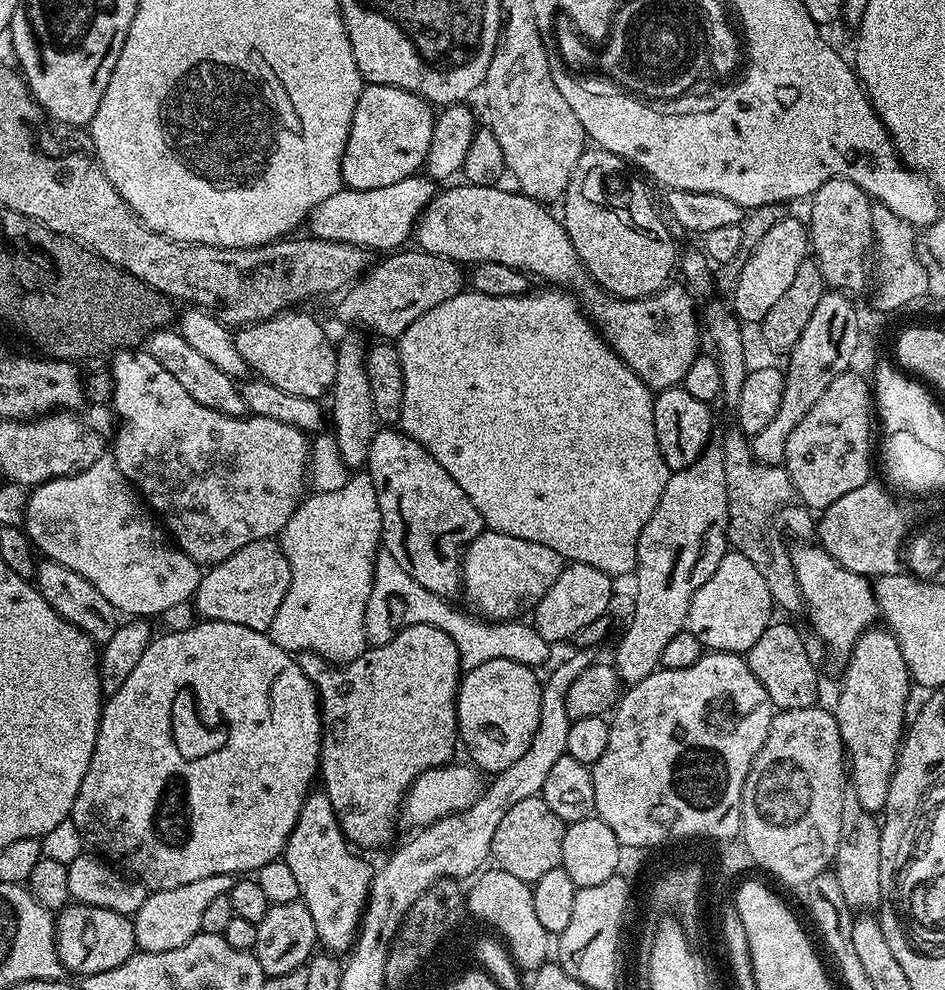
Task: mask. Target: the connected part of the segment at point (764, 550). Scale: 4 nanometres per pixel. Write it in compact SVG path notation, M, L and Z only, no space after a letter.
M739 430L725 431L724 437L724 465L726 466L726 490L728 491L728 543L735 551L741 552L758 569L758 574L766 578L766 586L772 595L773 605L784 612L801 611L804 599L800 593L798 582L794 578L792 569L792 553L789 545L784 545L784 532L793 532L796 538L804 538L808 531L813 531L814 520L811 520L809 509L793 502L794 493L788 472L782 466L763 464L757 460L752 452L749 437Z

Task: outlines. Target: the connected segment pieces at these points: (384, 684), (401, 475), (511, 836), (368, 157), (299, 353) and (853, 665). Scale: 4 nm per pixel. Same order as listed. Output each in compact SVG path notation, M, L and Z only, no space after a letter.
M415 624L406 630L402 630L388 644L369 647L354 662L346 666L333 666L327 662L312 662L316 664L303 665L303 670L316 685L316 691L320 698L320 714L322 717L322 735L320 738L320 770L319 779L324 779L323 791L327 792L330 798L330 806L334 806L336 821L340 823L340 829L345 837L357 849L380 848L392 840L392 831L396 828L396 815L399 817L402 812L402 805L405 801L405 793L415 782L416 777L431 768L438 768L453 763L458 748L458 725L456 722L456 693L462 679L460 666L460 651L458 646L444 633L441 628L433 624Z
M388 426L377 431L370 442L370 454L366 465L366 475L371 478L376 491L374 506L380 511L380 539L383 551L394 554L398 566L418 582L426 586L428 592L441 598L452 598L462 588L462 557L465 548L474 538L485 531L482 514L466 498L462 487L442 470L440 462L428 453L417 440L405 436L403 431Z
M543 795L522 798L522 802L514 802L514 806L506 810L502 822L498 822L498 830L494 830L492 856L500 863L497 865L514 874L514 878L535 882L546 874L546 870L560 867L565 827L558 814L546 806Z
M365 83L358 98L358 106L354 110L346 150L342 154L341 181L347 187L361 192L378 190L378 186L394 186L394 182L402 182L402 178L417 175L425 167L428 159L430 138L435 125L436 116L433 105L418 94L410 90L402 90L398 86Z
M289 310L257 324L243 325L235 337L238 354L242 354L259 379L269 380L278 390L286 390L286 394L311 400L320 400L331 393L336 377L336 344L304 310Z
M873 626L859 636L847 660L848 665L844 668L844 689L836 700L834 715L844 743L846 764L850 769L850 790L867 812L880 814L886 806L886 794L890 794L890 778L896 769L898 749L906 735L904 711L908 708L908 695L914 689L914 681L908 673L908 663L895 636L880 626Z

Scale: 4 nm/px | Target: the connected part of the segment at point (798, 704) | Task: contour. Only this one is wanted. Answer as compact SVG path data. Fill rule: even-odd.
M773 622L768 629L750 646L746 659L754 678L762 682L770 702L776 710L802 710L815 708L820 696L820 680L816 677L816 668L812 665L812 656L800 637L800 632L792 624Z

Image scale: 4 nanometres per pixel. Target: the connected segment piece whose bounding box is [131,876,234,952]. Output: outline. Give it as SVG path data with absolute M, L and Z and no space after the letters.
M211 876L198 878L198 882L190 882L177 888L153 891L131 917L137 949L141 952L165 952L178 946L186 946L190 938L201 932L202 914L206 911L206 906L209 902L214 902L214 898L227 896L233 883L233 877L230 876Z

